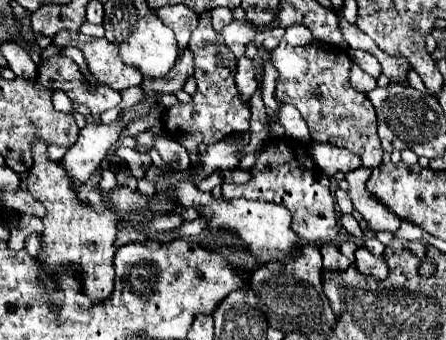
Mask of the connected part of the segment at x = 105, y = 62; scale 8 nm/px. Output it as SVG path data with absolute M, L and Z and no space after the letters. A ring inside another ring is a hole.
M61 31L61 39L53 39L53 45L79 47L89 63L89 73L97 79L97 83L121 91L127 87L141 85L143 81L143 75L137 71L137 67L127 67L127 63L121 63L121 57L117 55L117 45L109 43L105 37L97 39L81 33Z

